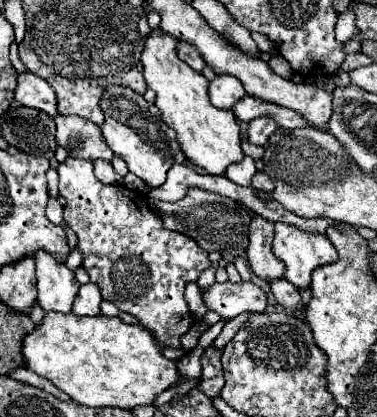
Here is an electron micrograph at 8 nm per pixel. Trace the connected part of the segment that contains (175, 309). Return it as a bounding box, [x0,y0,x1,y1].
[57,157,211,347]

